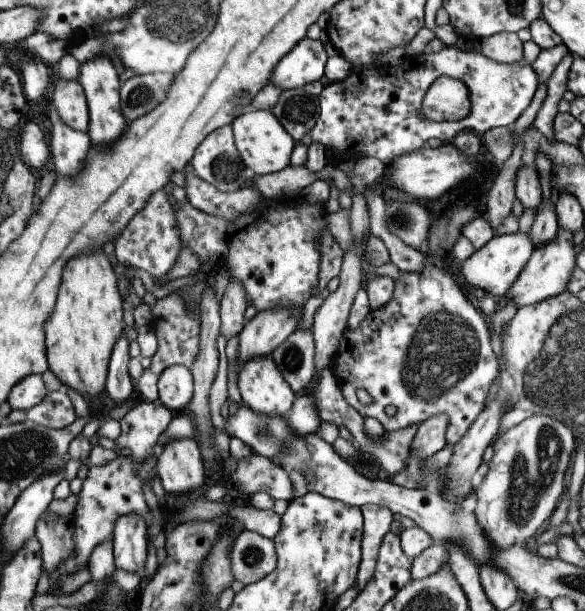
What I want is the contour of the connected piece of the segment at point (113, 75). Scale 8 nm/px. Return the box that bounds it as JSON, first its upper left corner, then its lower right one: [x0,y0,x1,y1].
[78,54,128,144]

